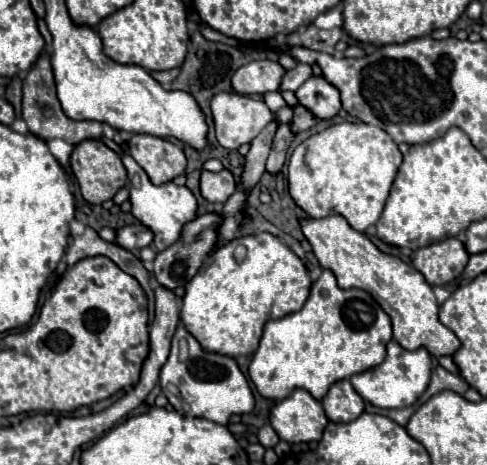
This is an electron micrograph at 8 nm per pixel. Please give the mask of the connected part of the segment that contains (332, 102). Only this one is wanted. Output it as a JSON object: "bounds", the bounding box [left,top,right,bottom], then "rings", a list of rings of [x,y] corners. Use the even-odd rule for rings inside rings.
{"bounds":[296,76,340,120],"rings":[[[312,76],[308,78],[298,90],[296,96],[300,100],[302,106],[310,108],[316,116],[320,116],[322,120],[334,118],[340,110],[340,94],[336,92],[336,88],[332,88],[332,84],[328,84],[324,80],[324,76]]]}

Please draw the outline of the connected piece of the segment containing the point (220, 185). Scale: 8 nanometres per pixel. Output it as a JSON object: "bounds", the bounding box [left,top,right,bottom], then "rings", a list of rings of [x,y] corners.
{"bounds":[200,170,236,204],"rings":[[[202,170],[200,176],[200,194],[212,204],[224,204],[236,192],[236,180],[230,170],[208,172]]]}

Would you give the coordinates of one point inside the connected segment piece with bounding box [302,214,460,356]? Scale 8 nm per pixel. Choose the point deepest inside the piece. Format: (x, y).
(404, 295)

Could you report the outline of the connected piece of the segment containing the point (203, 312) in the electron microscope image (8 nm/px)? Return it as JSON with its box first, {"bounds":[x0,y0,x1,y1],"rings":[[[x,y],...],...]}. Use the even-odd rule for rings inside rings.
{"bounds":[180,232,312,356],"rings":[[[262,232],[262,234],[252,234],[252,236],[240,236],[234,238],[220,248],[214,250],[210,264],[206,264],[188,284],[186,292],[182,298],[182,310],[180,310],[180,320],[186,326],[186,330],[200,342],[200,346],[206,352],[216,352],[216,354],[226,354],[226,356],[252,356],[258,348],[262,328],[268,320],[284,318],[286,314],[298,312],[310,292],[312,280],[306,272],[306,266],[302,260],[286,246],[282,244],[276,236]],[[238,244],[246,246],[246,260],[242,264],[234,262],[234,248]]]}

